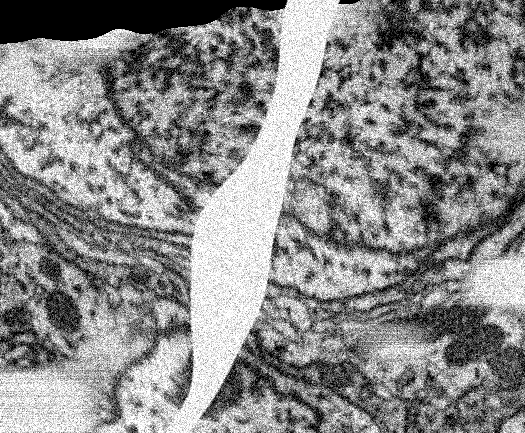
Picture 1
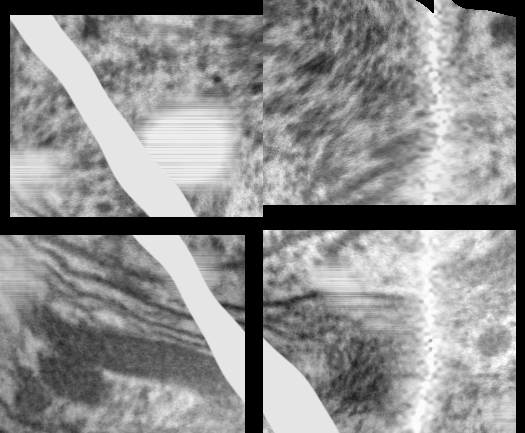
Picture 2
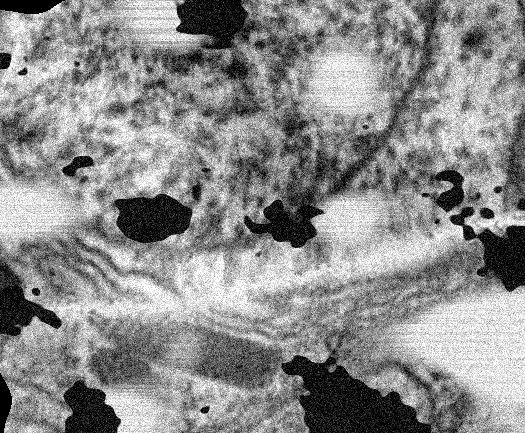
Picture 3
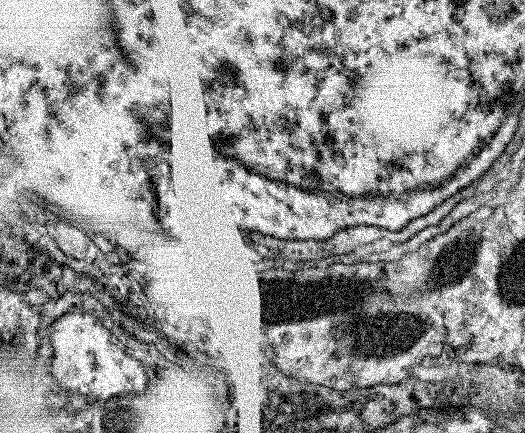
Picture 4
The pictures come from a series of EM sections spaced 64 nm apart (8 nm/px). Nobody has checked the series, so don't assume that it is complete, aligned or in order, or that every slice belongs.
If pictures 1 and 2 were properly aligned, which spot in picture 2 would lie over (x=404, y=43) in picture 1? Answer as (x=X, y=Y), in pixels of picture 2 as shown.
(x=244, y=65)

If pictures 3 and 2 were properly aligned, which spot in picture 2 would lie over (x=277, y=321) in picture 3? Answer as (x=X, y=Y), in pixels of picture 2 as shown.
(x=291, y=321)

